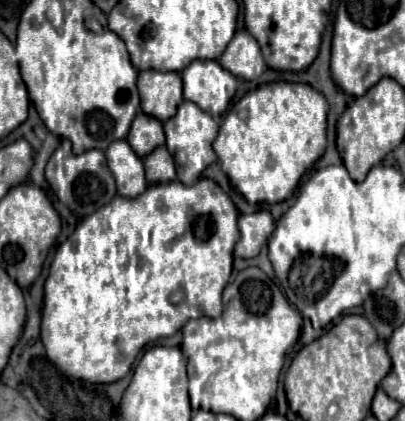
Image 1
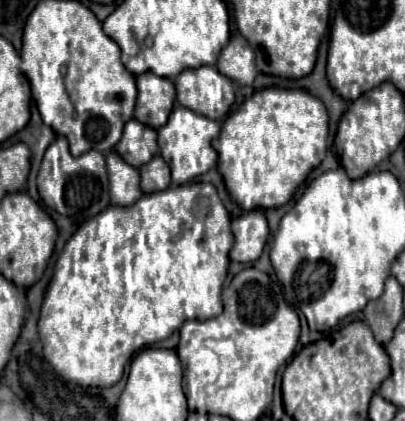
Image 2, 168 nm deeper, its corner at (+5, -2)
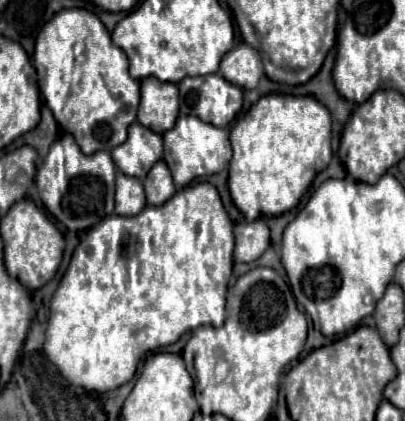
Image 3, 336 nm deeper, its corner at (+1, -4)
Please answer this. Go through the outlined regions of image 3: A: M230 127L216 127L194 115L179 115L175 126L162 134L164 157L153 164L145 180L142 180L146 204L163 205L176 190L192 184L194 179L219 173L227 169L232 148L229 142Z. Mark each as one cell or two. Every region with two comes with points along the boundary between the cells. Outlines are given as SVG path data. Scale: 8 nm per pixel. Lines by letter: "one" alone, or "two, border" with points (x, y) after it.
A: two, border (162, 160), (168, 166), (176, 189)

